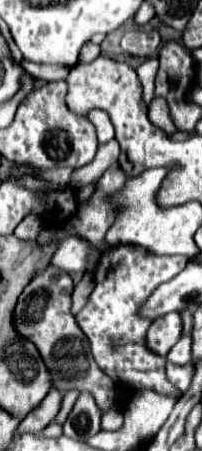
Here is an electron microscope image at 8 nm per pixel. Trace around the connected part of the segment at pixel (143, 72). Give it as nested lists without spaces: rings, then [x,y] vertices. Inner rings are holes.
[[[138,68],[136,72],[138,72],[138,78],[142,82],[142,98],[144,98],[146,104],[150,104],[152,98],[154,98],[154,78],[156,78],[156,74],[154,72],[148,74],[146,68]]]

